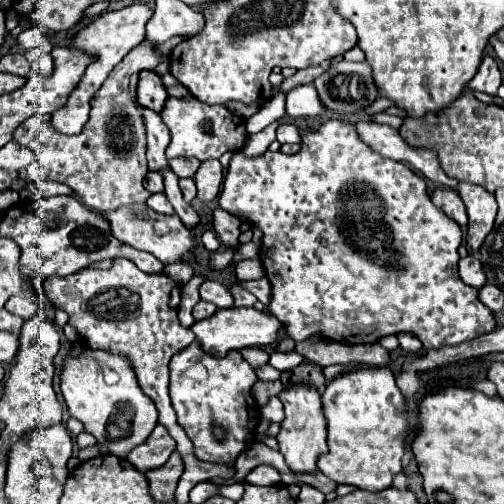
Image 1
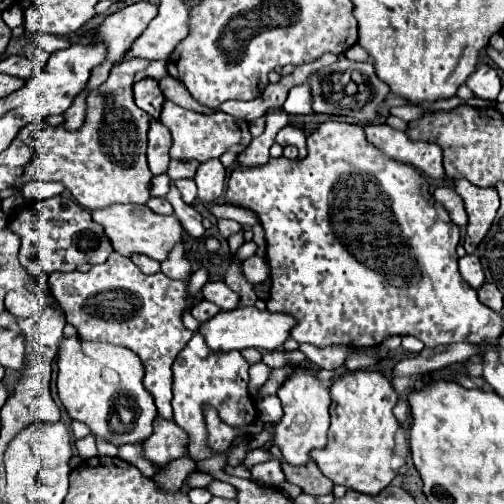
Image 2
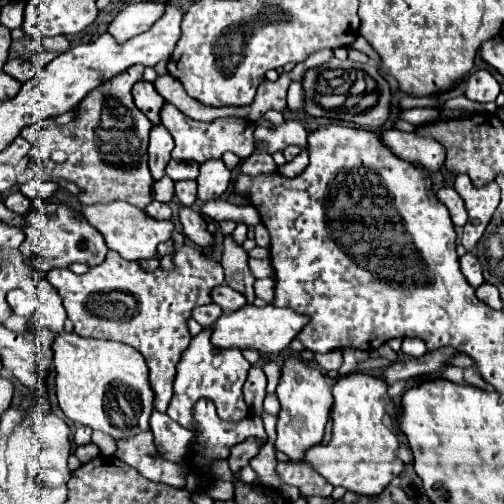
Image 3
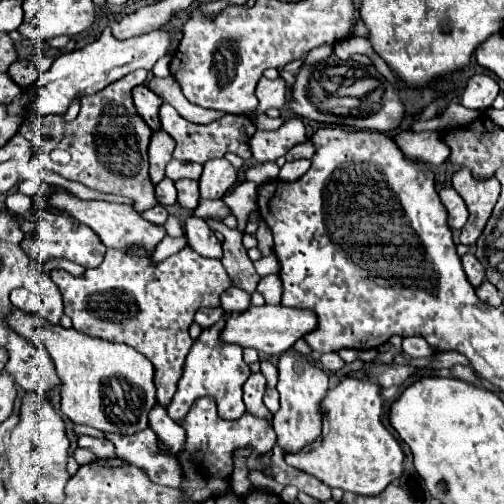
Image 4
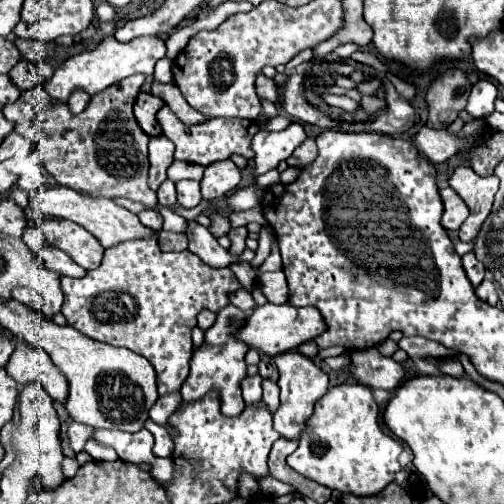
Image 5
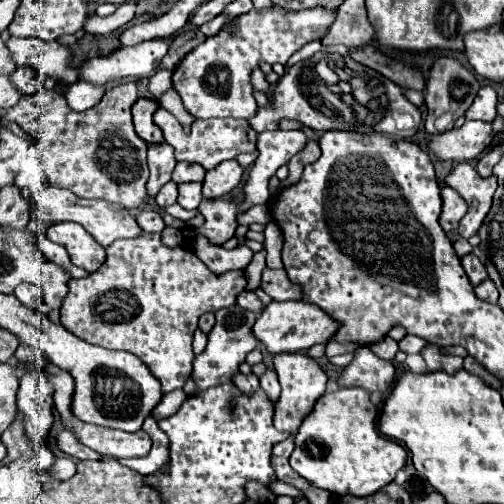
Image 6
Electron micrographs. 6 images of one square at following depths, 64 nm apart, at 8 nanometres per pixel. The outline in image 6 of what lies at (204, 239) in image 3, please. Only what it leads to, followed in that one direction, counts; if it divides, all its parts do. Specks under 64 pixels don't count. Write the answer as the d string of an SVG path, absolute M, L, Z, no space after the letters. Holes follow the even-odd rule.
M196 240L196 252L194 252L214 274L224 274L230 270L244 270L254 252L246 246L240 244L234 250L226 250L226 248L216 248L212 244L208 244L208 240Z

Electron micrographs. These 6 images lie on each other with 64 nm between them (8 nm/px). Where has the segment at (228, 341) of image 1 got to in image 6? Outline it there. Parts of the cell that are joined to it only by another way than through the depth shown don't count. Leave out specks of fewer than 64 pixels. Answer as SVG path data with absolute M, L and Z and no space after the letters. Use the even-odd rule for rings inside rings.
M270 302L254 324L254 336L268 348L268 352L306 352L314 344L328 344L338 332L340 324L322 308L310 302Z

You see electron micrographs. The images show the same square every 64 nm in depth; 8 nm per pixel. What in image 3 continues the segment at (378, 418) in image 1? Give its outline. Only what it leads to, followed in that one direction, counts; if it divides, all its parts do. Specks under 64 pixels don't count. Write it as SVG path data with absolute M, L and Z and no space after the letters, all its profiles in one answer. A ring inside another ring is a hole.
M346 374L332 388L332 410L326 434L320 446L306 450L302 462L310 464L320 476L324 476L332 486L342 486L350 492L376 496L380 494L392 478L396 478L404 464L398 458L398 438L392 430L382 424L386 404L390 404L388 386L384 380L366 374Z

